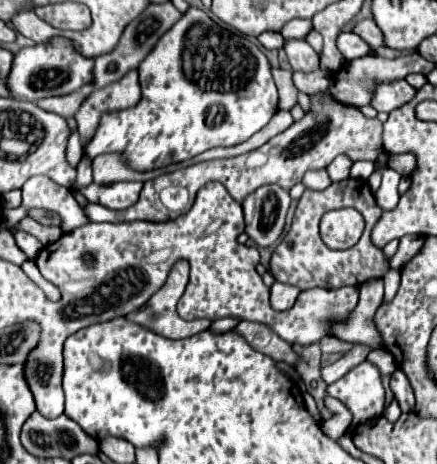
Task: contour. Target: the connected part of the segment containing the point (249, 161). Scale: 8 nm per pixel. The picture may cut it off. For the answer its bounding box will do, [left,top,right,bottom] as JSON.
[84,91,382,223]

